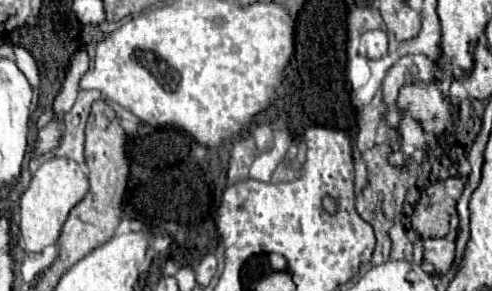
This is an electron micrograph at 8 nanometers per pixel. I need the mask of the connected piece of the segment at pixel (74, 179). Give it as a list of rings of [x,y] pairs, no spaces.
[[[51,158],[39,166],[33,174],[29,188],[21,196],[21,222],[19,232],[25,240],[29,252],[43,252],[45,246],[51,246],[59,240],[61,228],[75,204],[83,200],[89,190],[89,178],[83,174],[81,166],[69,158]]]

